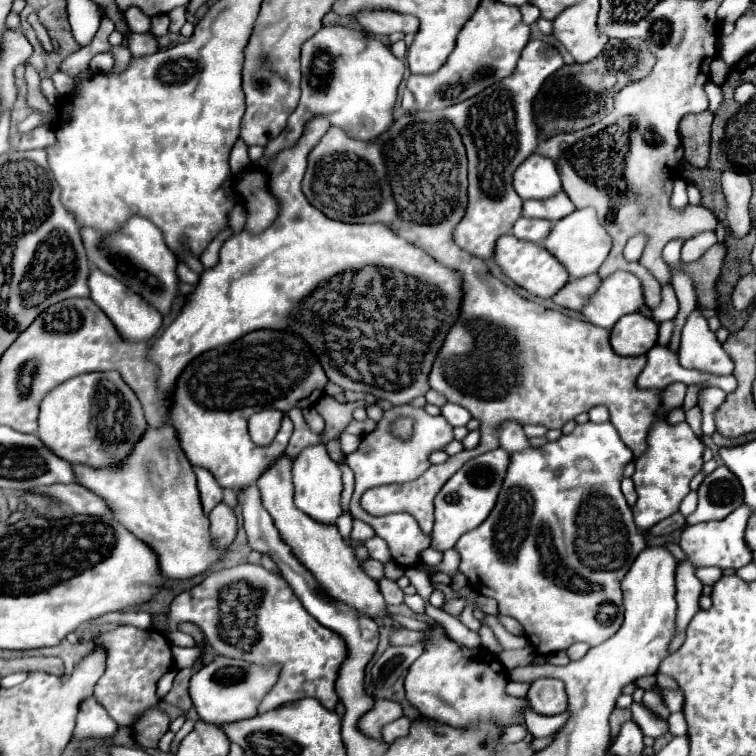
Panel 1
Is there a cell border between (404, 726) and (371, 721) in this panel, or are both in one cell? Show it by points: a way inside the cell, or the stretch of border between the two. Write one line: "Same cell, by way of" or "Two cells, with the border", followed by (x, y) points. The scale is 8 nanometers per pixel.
Two cells, with the border (383, 741), (382, 732), (384, 726), (386, 726), (386, 724), (394, 722), (394, 720), (399, 720), (403, 715)

